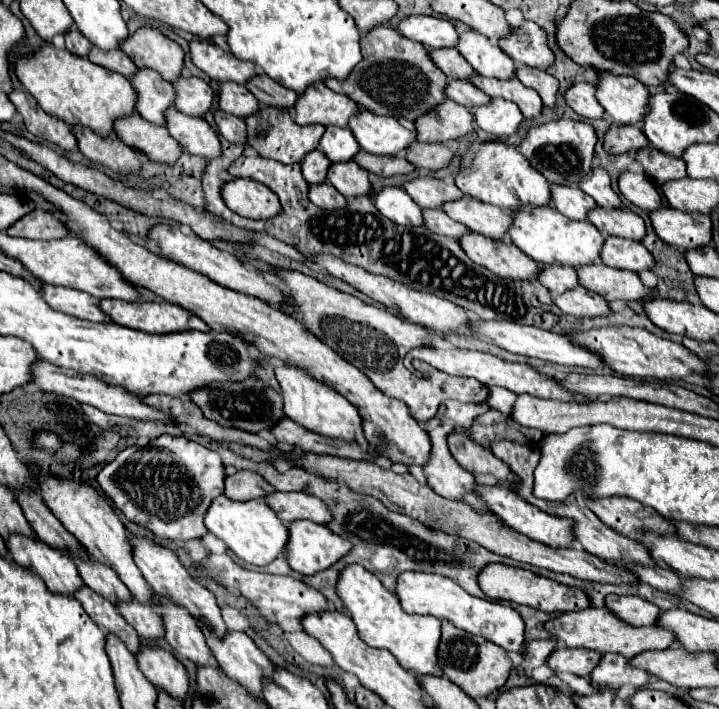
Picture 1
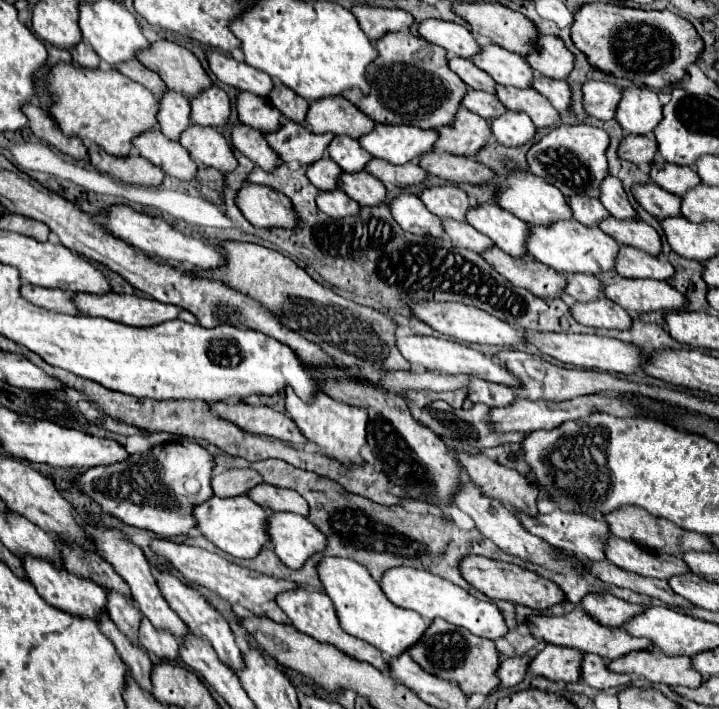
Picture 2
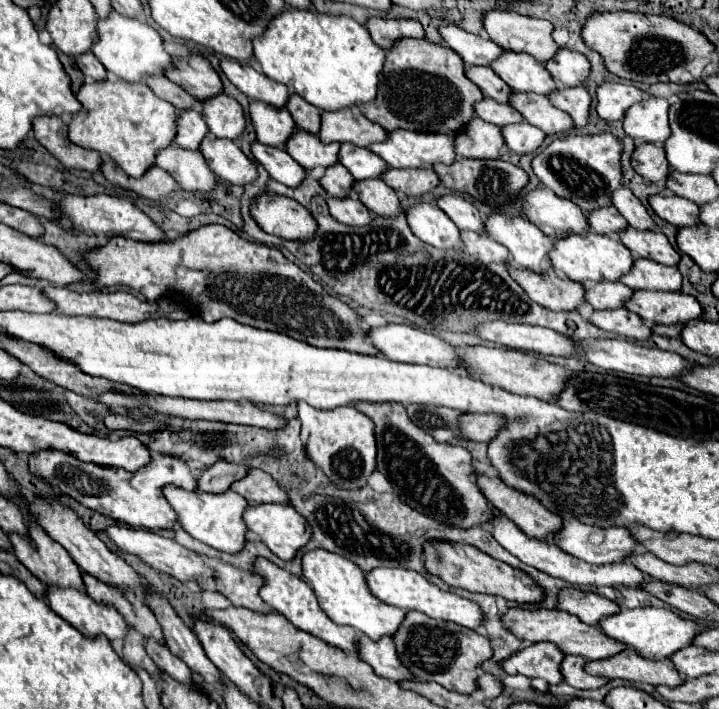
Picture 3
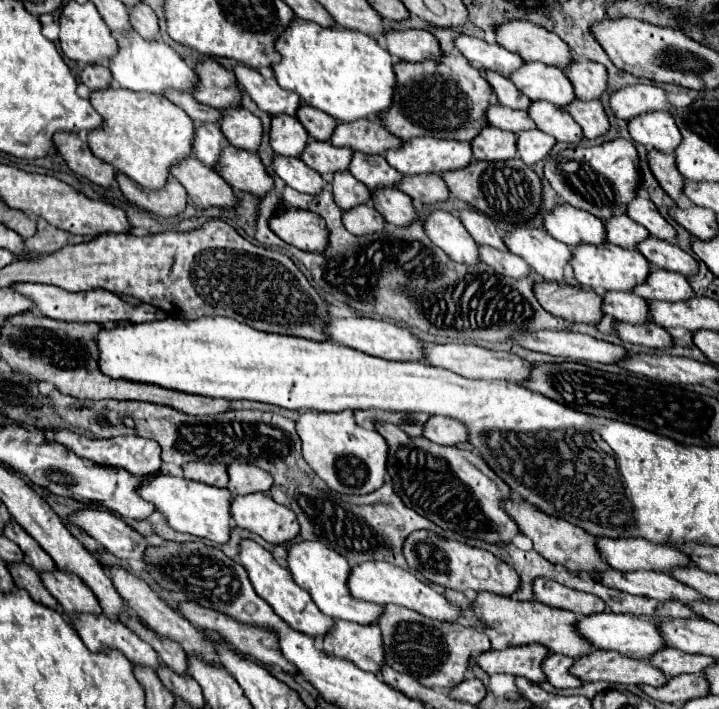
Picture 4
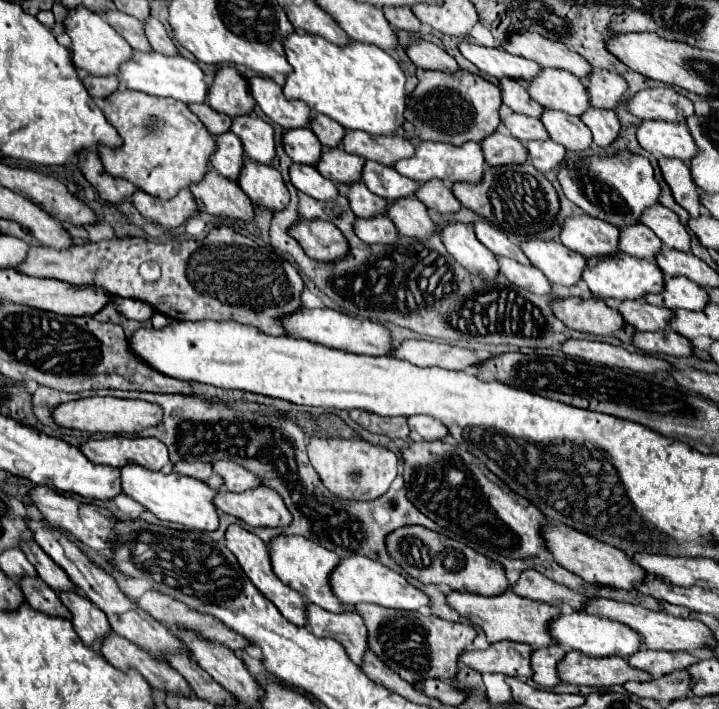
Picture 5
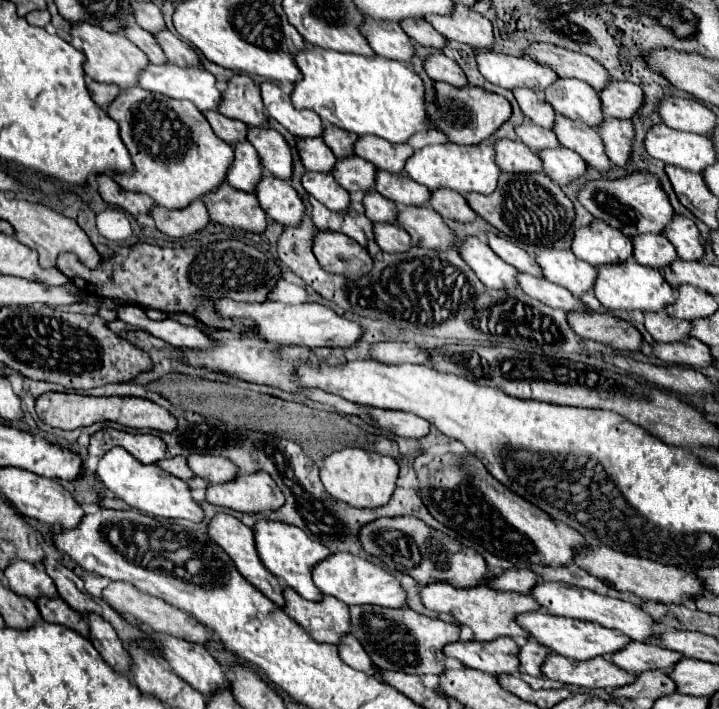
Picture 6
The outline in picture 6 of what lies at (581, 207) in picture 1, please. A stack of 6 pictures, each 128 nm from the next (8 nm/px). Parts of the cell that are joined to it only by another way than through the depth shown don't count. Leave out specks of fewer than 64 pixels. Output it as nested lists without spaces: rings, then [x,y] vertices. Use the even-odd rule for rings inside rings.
[[[644,234],[644,236],[634,236],[632,238],[632,246],[634,246],[634,260],[638,264],[650,266],[650,268],[664,268],[670,262],[676,260],[676,250],[672,248],[672,244],[660,234]]]

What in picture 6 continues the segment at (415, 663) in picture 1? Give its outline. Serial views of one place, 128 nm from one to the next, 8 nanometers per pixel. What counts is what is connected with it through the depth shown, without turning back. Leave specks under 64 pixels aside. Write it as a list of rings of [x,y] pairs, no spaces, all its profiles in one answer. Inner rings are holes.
[[[260,520],[254,528],[254,534],[256,534],[256,548],[258,548],[262,564],[276,578],[280,578],[284,584],[288,584],[292,590],[296,590],[306,600],[320,600],[322,598],[322,592],[312,582],[312,568],[330,556],[330,550],[324,544],[310,540],[296,526],[288,526],[288,524],[280,524],[280,522],[268,522],[268,520]]]

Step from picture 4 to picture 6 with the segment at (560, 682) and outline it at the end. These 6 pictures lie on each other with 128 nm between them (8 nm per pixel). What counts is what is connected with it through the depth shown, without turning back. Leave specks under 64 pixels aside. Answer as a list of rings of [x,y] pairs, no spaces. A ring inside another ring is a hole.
[[[528,640],[522,648],[520,648],[520,670],[530,674],[530,676],[542,676],[542,664],[548,656],[548,648],[544,648],[544,644],[536,644],[534,640]]]

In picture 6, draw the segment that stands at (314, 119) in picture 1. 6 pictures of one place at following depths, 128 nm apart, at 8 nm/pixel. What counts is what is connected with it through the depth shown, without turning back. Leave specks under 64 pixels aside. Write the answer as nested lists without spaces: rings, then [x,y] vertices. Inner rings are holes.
[[[362,136],[356,140],[354,154],[372,162],[380,170],[400,174],[414,150],[410,148],[410,144],[388,144],[386,140],[380,140],[376,136]]]

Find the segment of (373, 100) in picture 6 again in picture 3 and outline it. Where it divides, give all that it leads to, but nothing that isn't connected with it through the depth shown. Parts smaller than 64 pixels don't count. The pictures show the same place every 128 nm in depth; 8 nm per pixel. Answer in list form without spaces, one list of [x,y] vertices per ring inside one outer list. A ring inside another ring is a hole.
[[[286,8],[252,42],[254,58],[262,72],[286,84],[320,110],[342,110],[376,98],[378,74],[384,66],[386,52],[350,16]]]

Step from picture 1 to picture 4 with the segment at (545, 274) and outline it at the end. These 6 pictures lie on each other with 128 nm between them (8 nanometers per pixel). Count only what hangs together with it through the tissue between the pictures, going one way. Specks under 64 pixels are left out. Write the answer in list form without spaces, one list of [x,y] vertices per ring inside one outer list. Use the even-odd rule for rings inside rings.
[[[606,292],[602,296],[602,312],[632,324],[644,324],[650,320],[648,302],[634,292]]]

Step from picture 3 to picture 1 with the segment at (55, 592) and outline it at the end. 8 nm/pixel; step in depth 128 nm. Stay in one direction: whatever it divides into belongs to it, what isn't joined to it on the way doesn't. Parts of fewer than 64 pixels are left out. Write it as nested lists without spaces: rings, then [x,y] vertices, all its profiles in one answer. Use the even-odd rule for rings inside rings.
[[[12,534],[6,538],[6,548],[14,562],[34,570],[52,592],[70,596],[84,584],[70,556],[40,542],[36,536]]]

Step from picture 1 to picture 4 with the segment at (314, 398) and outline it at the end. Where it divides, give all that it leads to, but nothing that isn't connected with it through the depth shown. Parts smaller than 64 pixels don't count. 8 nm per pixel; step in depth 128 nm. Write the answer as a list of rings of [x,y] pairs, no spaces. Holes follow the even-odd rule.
[[[354,410],[336,414],[302,412],[296,420],[296,430],[302,440],[302,454],[308,466],[338,494],[370,494],[384,484],[388,444],[376,432],[354,422]]]

